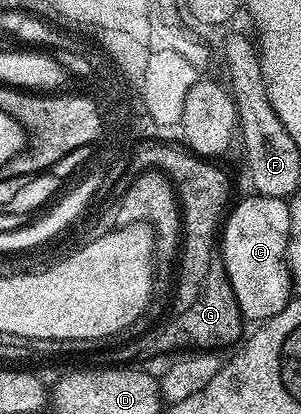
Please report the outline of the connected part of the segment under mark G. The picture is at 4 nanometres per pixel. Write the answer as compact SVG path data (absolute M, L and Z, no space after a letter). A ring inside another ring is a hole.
M158 142L150 148L138 148L132 157L135 169L162 172L178 194L184 233L180 244L180 263L177 265L178 293L174 296L170 317L161 328L154 328L139 340L122 344L115 350L113 363L118 366L142 362L138 360L146 360L149 356L162 356L177 344L199 344L198 348L202 350L221 350L225 344L237 345L244 336L242 311L230 285L226 263L222 256L214 256L214 247L198 244L198 236L194 236L194 232L210 232L210 228L220 228L220 221L227 215L231 203L230 180L214 165L217 163L199 156L181 143L172 143Z

